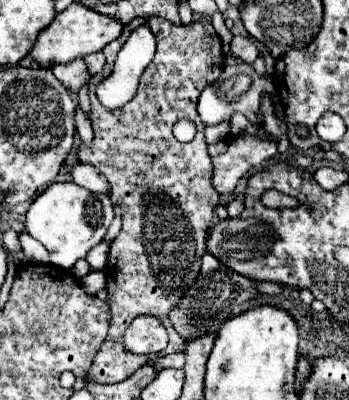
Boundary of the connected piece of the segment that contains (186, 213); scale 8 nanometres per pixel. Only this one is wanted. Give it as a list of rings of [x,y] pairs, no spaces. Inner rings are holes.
[[[134,18],[128,26],[124,26],[122,36],[118,40],[110,42],[108,46],[104,46],[102,52],[106,56],[106,66],[100,74],[92,76],[90,84],[88,84],[88,88],[90,88],[90,120],[92,120],[94,140],[90,144],[80,144],[78,160],[96,166],[108,178],[108,194],[114,200],[114,204],[118,204],[122,208],[122,230],[110,244],[108,264],[104,268],[104,274],[108,280],[108,292],[110,292],[108,306],[112,312],[112,322],[110,322],[108,336],[88,370],[90,382],[113,384],[132,376],[149,359],[148,356],[129,352],[123,344],[122,337],[125,330],[130,326],[130,322],[140,314],[152,314],[152,316],[160,318],[160,322],[164,324],[164,328],[170,336],[166,354],[184,352],[184,348],[186,348],[184,340],[172,328],[172,324],[168,320],[168,312],[180,302],[180,294],[184,294],[184,290],[188,290],[188,286],[196,280],[196,274],[200,272],[200,262],[206,252],[206,236],[208,236],[208,230],[214,222],[214,208],[218,206],[218,200],[220,200],[220,194],[212,186],[214,166],[208,156],[208,144],[204,138],[206,126],[202,124],[202,120],[196,112],[196,104],[198,104],[200,92],[206,86],[210,86],[212,82],[216,82],[218,76],[222,74],[224,52],[222,52],[222,40],[212,30],[212,24],[208,18],[194,20],[188,26],[184,26],[184,24],[176,26],[176,24],[162,20],[162,18],[150,18],[148,22],[144,22],[144,18]],[[142,24],[150,24],[152,34],[156,36],[156,42],[158,42],[156,56],[148,64],[148,68],[144,70],[136,96],[120,110],[108,110],[98,102],[96,86],[112,72],[116,54],[124,46],[130,32]],[[180,118],[190,118],[198,126],[196,138],[188,144],[178,142],[172,134],[172,126]]]

